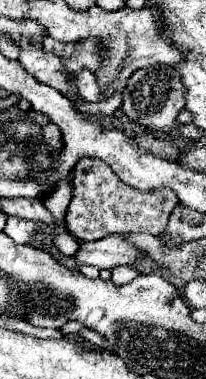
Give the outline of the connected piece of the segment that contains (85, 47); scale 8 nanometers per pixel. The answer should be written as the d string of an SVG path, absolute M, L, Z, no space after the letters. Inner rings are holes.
M83 40L79 42L75 54L71 54L69 58L61 58L63 70L67 74L73 74L81 68L89 68L91 72L95 72L99 68L101 56L99 56L99 40Z

